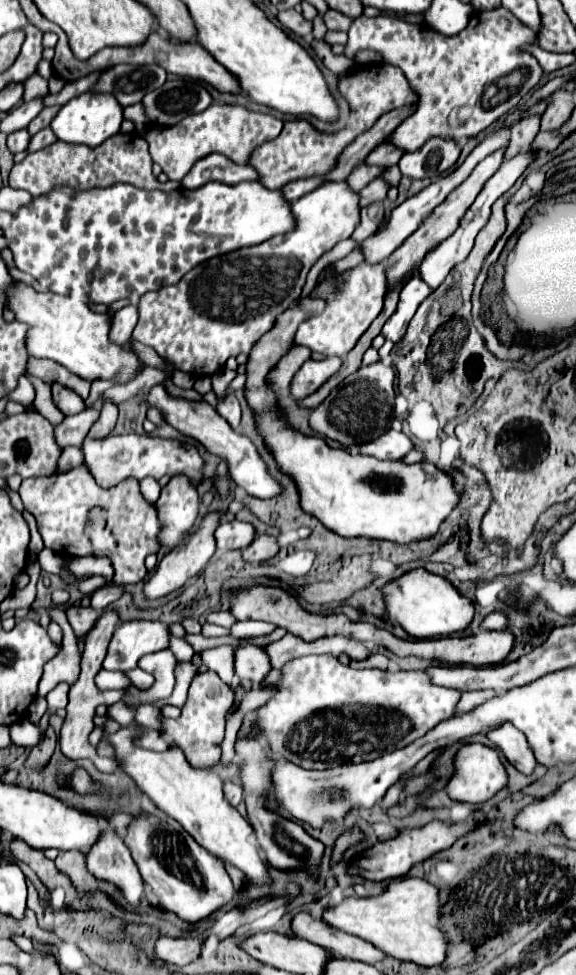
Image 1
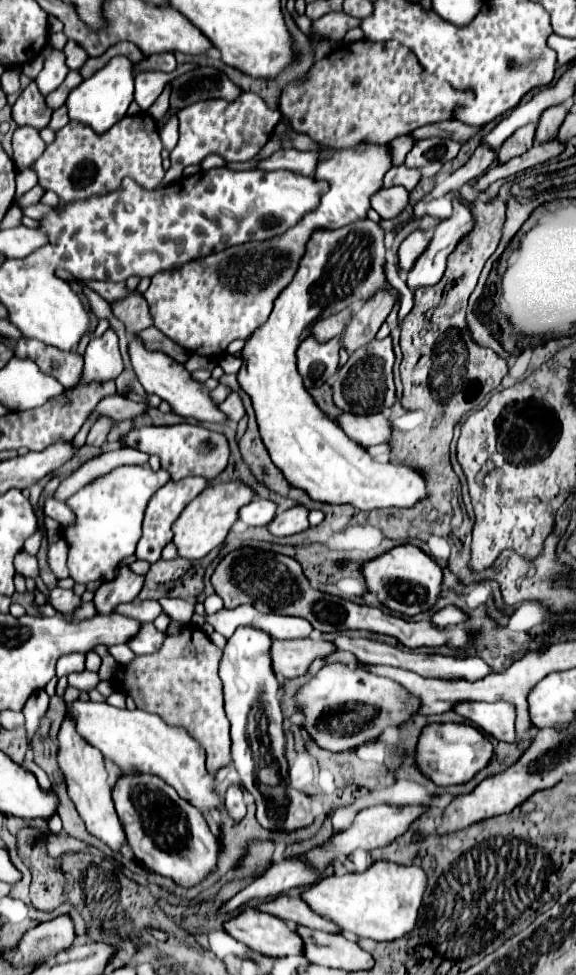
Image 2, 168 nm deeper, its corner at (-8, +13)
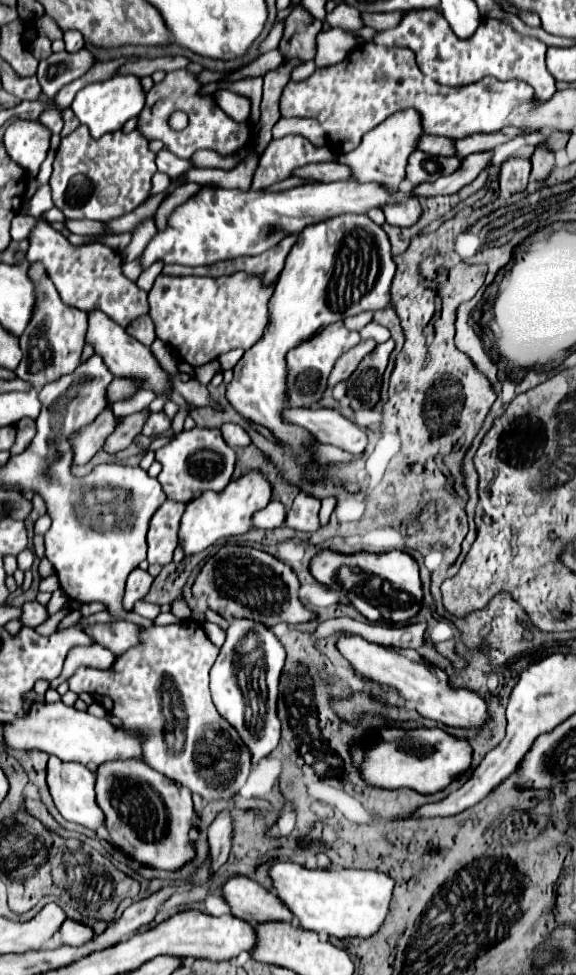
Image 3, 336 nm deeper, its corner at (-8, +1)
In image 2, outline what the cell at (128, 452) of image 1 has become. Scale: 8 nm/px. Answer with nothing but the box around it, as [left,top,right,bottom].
[125,423,229,481]

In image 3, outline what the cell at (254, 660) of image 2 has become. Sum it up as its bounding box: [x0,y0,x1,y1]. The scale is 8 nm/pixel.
[211,619,285,767]

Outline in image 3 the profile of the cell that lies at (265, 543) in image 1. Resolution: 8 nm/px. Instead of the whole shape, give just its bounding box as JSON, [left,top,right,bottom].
[285,493,321,531]

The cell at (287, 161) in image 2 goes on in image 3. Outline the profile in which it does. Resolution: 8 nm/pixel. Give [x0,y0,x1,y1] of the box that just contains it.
[293,163,349,183]

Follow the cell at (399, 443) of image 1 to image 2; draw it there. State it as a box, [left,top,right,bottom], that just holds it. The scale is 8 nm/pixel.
[337,413,389,445]

